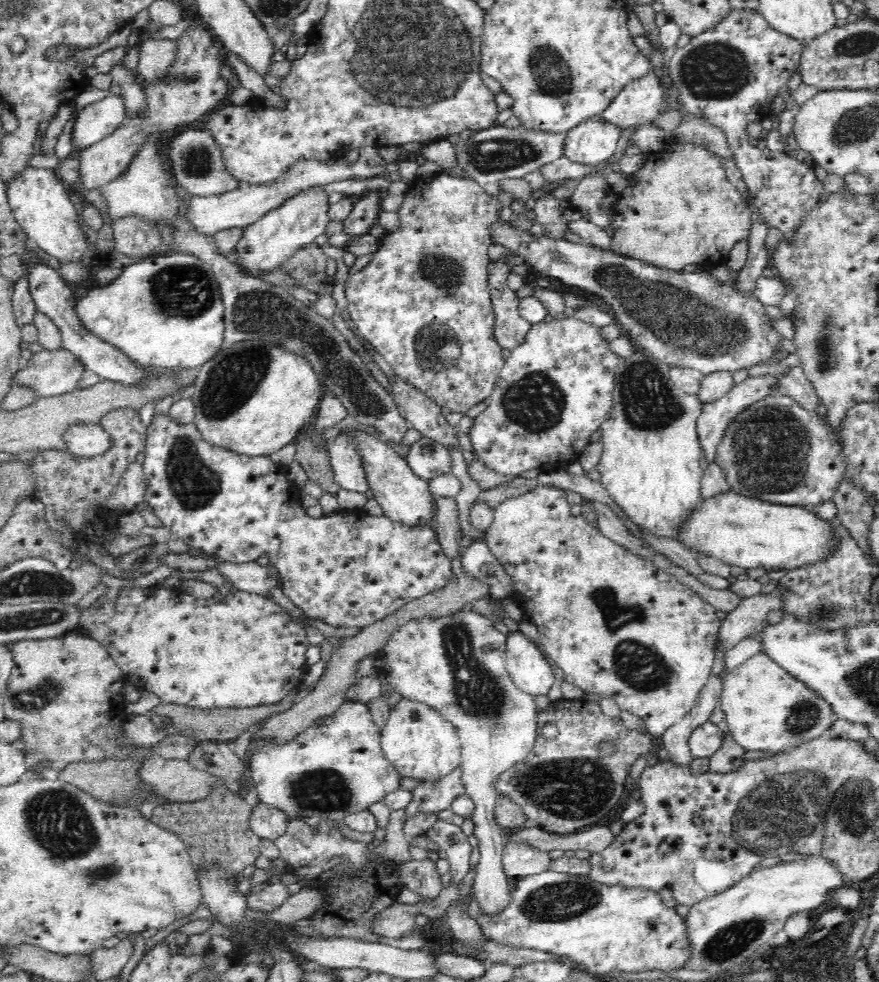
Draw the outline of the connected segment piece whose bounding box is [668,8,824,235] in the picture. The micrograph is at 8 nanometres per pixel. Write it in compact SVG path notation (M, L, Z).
M733 8L720 24L691 39L687 46L672 50L668 62L670 76L679 90L679 100L683 102L684 110L696 116L703 116L711 125L722 129L728 147L732 149L732 158L743 174L760 215L769 227L778 228L783 234L790 235L802 222L803 215L818 204L824 191L823 183L814 175L814 166L808 166L790 157L786 152L753 147L746 126L750 122L761 122L769 116L767 111L770 110L770 102L782 90L782 86L787 86L792 74L799 70L803 54L801 42L774 30L760 12Z

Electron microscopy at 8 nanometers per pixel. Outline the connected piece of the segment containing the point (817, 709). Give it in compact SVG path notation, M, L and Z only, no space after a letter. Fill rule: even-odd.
M765 652L724 674L721 708L733 739L750 750L780 752L826 736L836 720L833 707L801 679L794 678Z

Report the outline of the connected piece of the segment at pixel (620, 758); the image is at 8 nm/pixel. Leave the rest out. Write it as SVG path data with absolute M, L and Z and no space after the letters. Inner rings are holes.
M585 698L552 701L546 710L538 712L537 723L538 738L532 752L524 760L499 774L494 782L494 792L520 806L526 818L536 820L542 830L561 835L590 828L604 819L627 789L625 782L630 768L642 754L650 752L654 742L653 735L645 729L628 730L620 715L604 714L599 704L586 701ZM548 722L556 724L558 728L558 735L554 740L546 740L542 735ZM602 745L610 745L611 750L602 751Z

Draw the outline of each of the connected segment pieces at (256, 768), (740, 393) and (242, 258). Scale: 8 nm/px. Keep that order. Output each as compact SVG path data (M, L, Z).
M346 700L330 716L318 718L313 726L296 736L288 745L272 745L268 749L260 749L249 762L248 771L252 784L256 788L261 802L278 807L284 812L294 812L296 818L311 817L331 818L342 821L344 817L369 810L378 800L389 792L398 789L402 776L385 757L381 745L381 728L374 724L368 705Z
M755 376L750 377L739 384L736 384L725 396L712 403L706 403L703 406L702 413L697 422L699 441L701 442L703 455L706 456L709 463L715 458L715 450L720 439L723 438L728 424L737 415L740 415L744 409L768 396L774 395L776 388L782 389L776 376Z
M319 187L306 190L245 227L242 238L236 244L234 261L238 261L239 265L252 275L267 273L272 268L280 267L296 250L312 244L326 232L326 226L331 220L328 197L328 192Z

